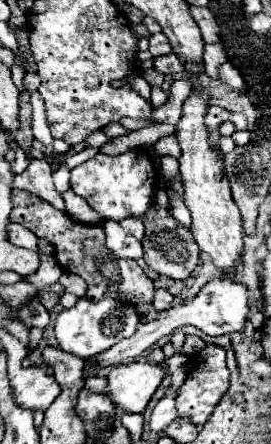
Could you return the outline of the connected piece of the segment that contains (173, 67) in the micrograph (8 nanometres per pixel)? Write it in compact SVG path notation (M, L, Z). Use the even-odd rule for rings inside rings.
M171 52L167 56L155 58L155 70L161 74L179 74L183 72L183 62Z

